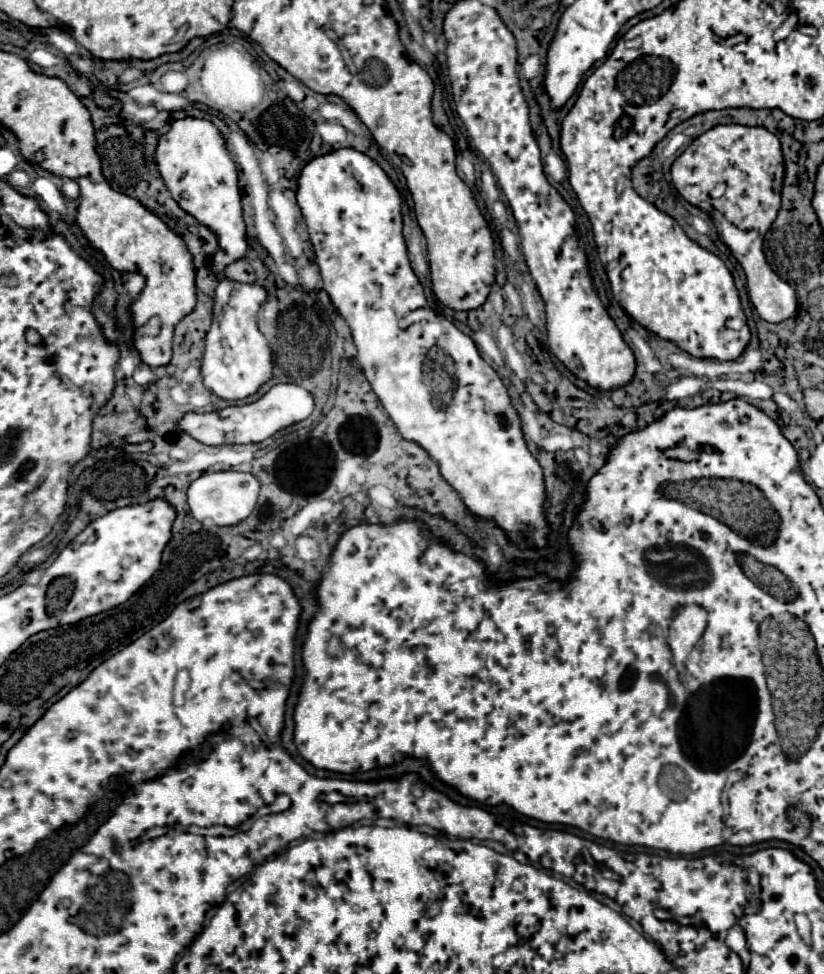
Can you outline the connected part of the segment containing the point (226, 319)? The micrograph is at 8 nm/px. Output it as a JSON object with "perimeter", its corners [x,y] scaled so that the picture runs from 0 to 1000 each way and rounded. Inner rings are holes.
{"perimeter":[[[267,284],[262,295],[262,313],[257,336],[250,344],[250,360],[245,369],[248,395],[267,410],[291,412],[308,406],[316,395],[330,387],[330,360],[323,346],[313,340],[311,323],[323,309],[323,297],[313,291],[289,291]]]}

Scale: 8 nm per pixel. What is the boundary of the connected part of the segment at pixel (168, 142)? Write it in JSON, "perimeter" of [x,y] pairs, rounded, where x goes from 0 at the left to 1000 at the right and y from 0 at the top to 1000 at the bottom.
{"perimeter":[[[223,120],[206,128],[206,134],[192,143],[188,154],[192,176],[211,202],[211,206],[245,231],[262,239],[267,258],[260,264],[260,278],[269,278],[274,272],[299,262],[299,231],[294,225],[289,176],[279,163],[267,132],[252,122]]]}

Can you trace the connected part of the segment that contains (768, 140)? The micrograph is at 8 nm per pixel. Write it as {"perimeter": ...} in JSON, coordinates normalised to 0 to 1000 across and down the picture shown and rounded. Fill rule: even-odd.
{"perimeter":[[[869,128],[862,134],[845,141],[835,153],[816,167],[813,180],[823,198],[840,210],[850,206],[864,208],[891,231],[908,231],[905,235],[922,235],[922,229],[937,229],[937,219],[947,215],[947,180],[949,180],[949,153],[939,137],[927,130],[905,128]],[[930,184],[934,192],[934,204],[920,204],[920,188]],[[869,188],[881,188],[876,204],[864,206],[862,196]]]}

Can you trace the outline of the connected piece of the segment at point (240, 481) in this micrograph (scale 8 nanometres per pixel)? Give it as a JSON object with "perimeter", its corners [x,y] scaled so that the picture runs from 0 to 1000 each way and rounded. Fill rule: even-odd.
{"perimeter":[[[289,484],[250,486],[235,492],[226,504],[231,529],[238,535],[255,533],[262,539],[286,539],[296,535],[308,525],[308,494],[313,492],[306,486],[289,486]]]}

